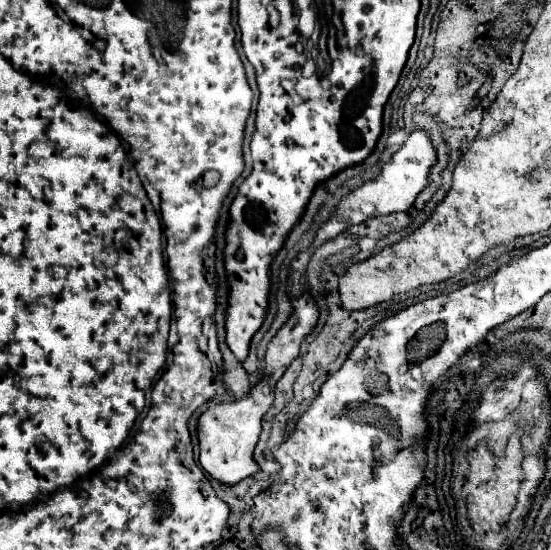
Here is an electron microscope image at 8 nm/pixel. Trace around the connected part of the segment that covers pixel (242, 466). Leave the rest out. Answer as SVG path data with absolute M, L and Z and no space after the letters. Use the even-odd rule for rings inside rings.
M251 388L249 396L245 396L243 400L237 400L231 404L215 404L215 406L209 406L209 410L201 414L199 418L199 448L201 448L199 462L209 472L209 476L219 480L221 484L235 486L241 480L259 472L259 464L253 458L253 450L259 442L261 420L269 408L271 406L259 406L259 394L255 396Z

